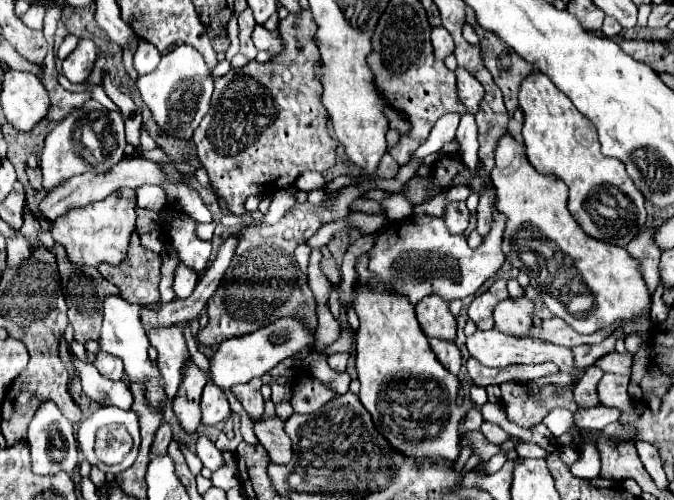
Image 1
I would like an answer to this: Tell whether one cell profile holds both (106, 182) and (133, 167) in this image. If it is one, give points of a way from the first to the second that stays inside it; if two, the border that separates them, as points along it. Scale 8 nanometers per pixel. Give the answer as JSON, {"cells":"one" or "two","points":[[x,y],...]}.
{"cells":"one","points":[[120,174]]}

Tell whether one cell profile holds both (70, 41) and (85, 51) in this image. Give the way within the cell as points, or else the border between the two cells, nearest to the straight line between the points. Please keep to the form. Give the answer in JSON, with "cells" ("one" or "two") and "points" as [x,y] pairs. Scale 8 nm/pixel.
{"cells":"two","points":[[63,61],[76,49],[79,39]]}

